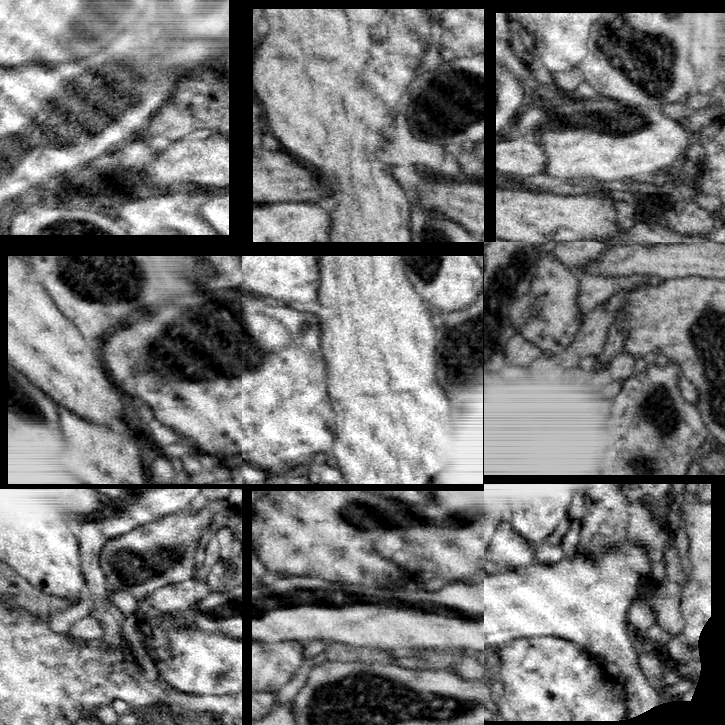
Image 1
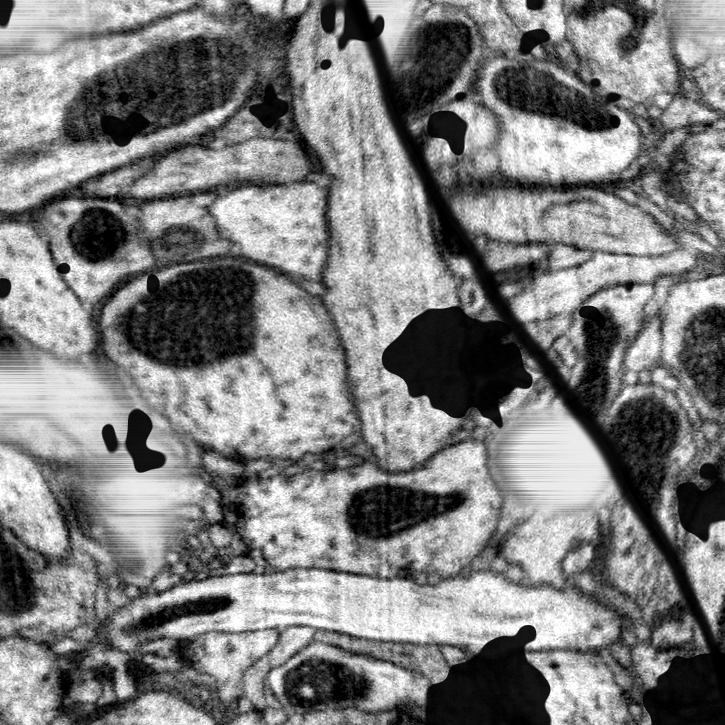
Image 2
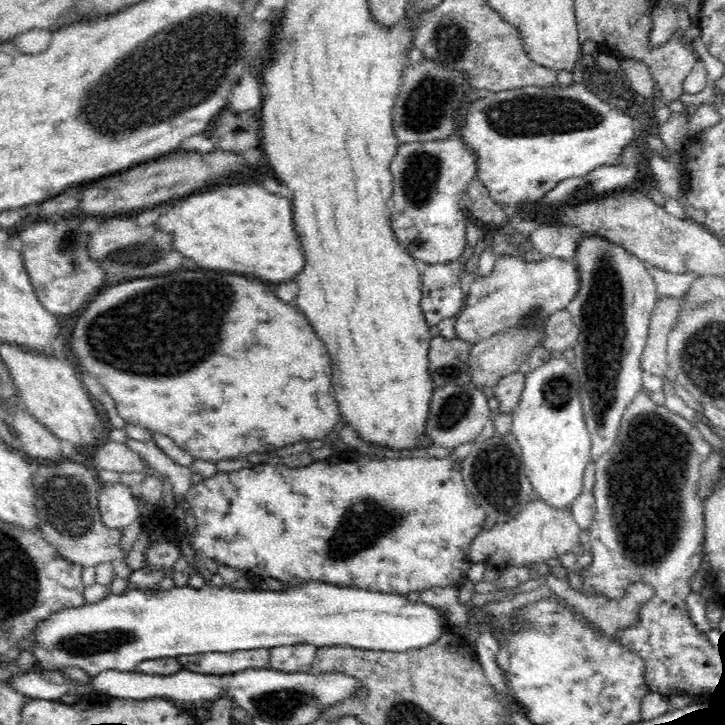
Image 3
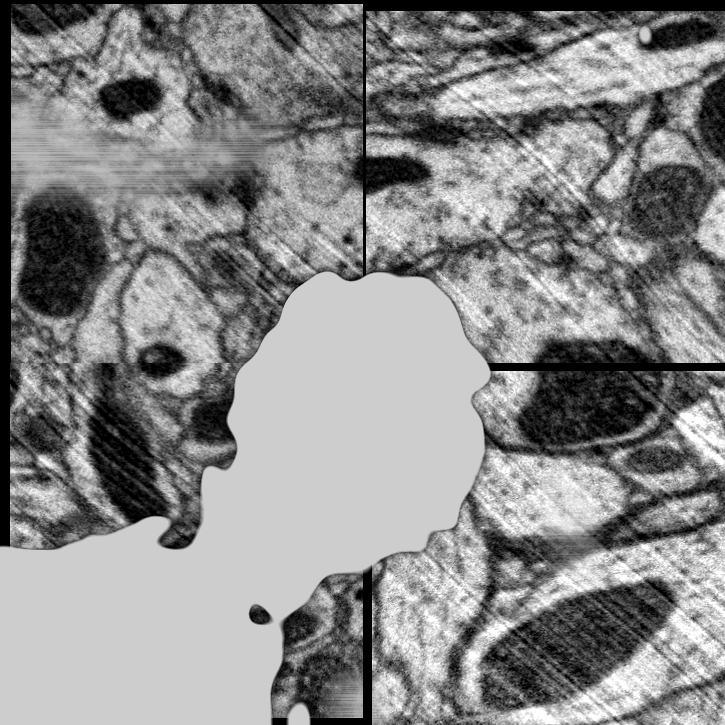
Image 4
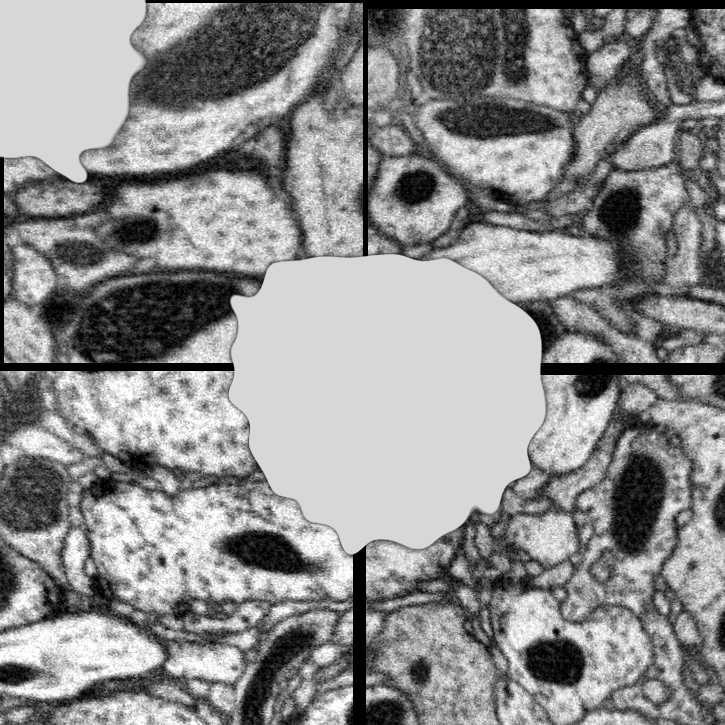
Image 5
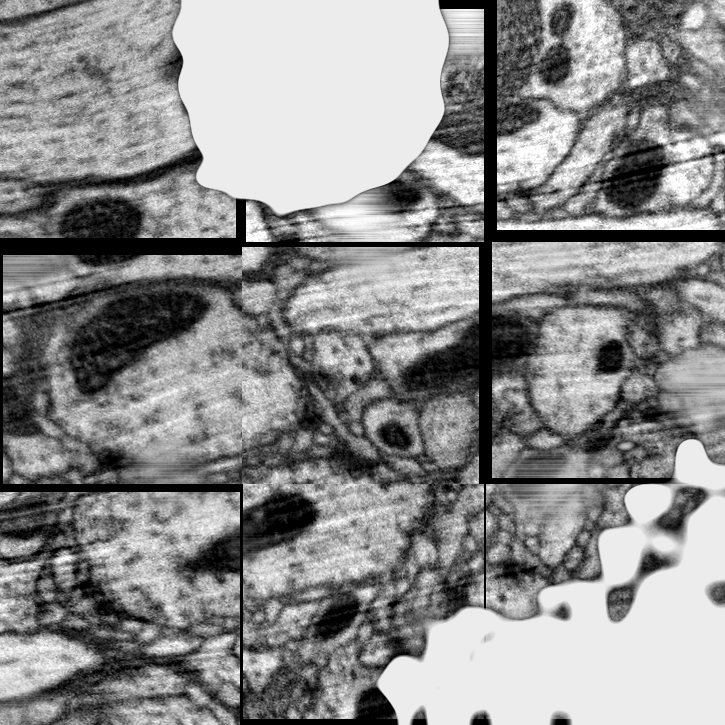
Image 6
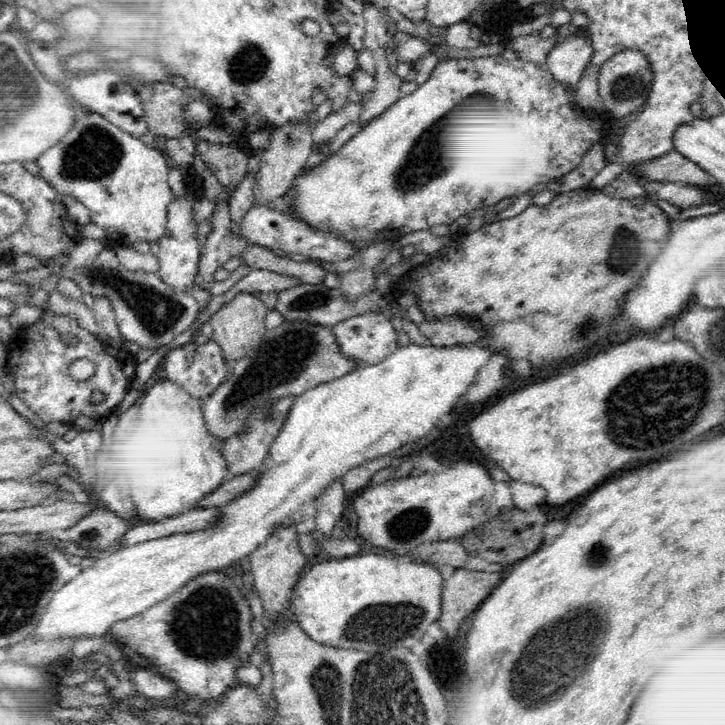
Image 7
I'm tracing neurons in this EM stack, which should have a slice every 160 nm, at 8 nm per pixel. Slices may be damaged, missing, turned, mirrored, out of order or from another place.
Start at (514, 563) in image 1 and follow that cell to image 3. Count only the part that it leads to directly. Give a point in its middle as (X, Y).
(539, 533)

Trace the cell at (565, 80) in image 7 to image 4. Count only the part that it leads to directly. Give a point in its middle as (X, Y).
(612, 185)

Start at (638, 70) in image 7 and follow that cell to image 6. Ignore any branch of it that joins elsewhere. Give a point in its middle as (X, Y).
(19, 531)

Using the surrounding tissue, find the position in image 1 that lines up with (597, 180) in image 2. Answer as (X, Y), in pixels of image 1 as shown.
(615, 188)

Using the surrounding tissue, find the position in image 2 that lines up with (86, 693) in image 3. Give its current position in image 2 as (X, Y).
(99, 697)

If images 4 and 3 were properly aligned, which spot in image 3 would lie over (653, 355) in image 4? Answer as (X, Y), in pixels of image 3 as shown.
(74, 357)

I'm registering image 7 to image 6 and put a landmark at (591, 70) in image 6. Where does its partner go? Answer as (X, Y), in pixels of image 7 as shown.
(294, 700)

